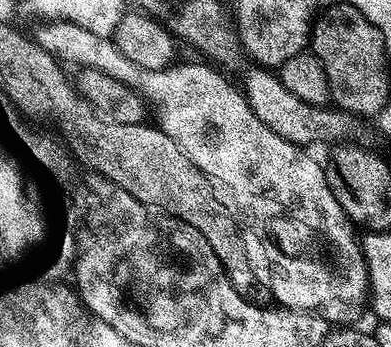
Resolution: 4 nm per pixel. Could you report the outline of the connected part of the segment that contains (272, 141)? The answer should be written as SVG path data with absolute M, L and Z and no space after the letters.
M47 19L44 20L44 25L39 25L35 29L35 33L33 32L33 39L42 47L43 50L47 53L52 53L56 59L58 59L60 62L68 63L67 61L72 61L73 64L79 65L78 67L82 67L83 69L96 69L97 71L101 71L105 75L113 75L115 79L118 81L121 81L125 83L126 85L129 85L133 87L134 89L138 89L142 91L150 100L152 101L152 104L154 103L158 106L157 109L157 117L159 121L157 120L158 128L161 128L165 131L165 135L169 135L169 139L173 139L177 143L177 147L181 147L181 151L185 151L185 155L189 155L189 159L191 160L194 165L200 169L203 174L205 174L207 177L210 177L212 182L216 186L222 187L224 185L225 188L227 188L227 193L229 196L231 196L230 204L233 206L234 212L237 214L237 221L238 224L241 226L241 236L243 239L243 246L245 247L245 251L247 252L247 258L249 259L249 263L253 267L253 271L255 272L256 278L264 286L265 284L268 285L269 288L271 288L271 293L273 296L276 297L278 304L282 306L282 308L285 309L299 309L303 313L315 313L319 317L324 317L326 321L328 321L332 326L335 327L347 327L350 326L352 323L358 322L355 321L359 317L359 312L362 311L362 309L365 309L365 306L368 304L369 301L369 286L367 284L367 261L363 258L363 251L360 245L360 242L357 240L357 235L355 237L354 233L351 231L353 230L352 222L349 220L347 212L341 207L341 203L337 203L337 199L333 195L333 191L329 187L329 183L327 182L327 175L324 169L324 166L319 166L317 162L314 161L313 158L310 157L308 150L306 148L300 147L298 145L294 145L293 143L289 143L285 139L281 139L281 135L277 135L273 131L269 131L269 127L265 127L265 123L261 123L261 119L257 119L257 115L253 115L253 107L249 107L249 103L247 102L247 96L244 95L242 88L238 84L231 85L231 81L227 77L222 77L220 70L216 68L214 64L211 63L202 63L203 65L182 65L182 63L177 63L174 65L171 65L168 69L142 69L140 65L137 63L133 63L131 60L128 59L127 56L125 56L119 48L116 47L114 40L110 37L102 37L101 35L95 35L92 33L92 31L87 31L85 27L78 26L77 23L73 23L68 20L58 20L58 19Z

